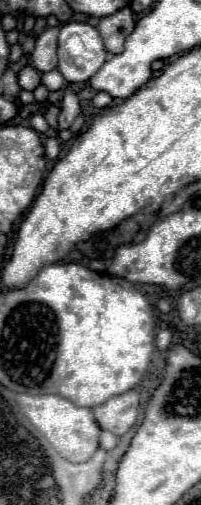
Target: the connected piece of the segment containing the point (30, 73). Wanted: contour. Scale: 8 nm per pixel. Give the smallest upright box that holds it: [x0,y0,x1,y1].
[18,66,40,92]

